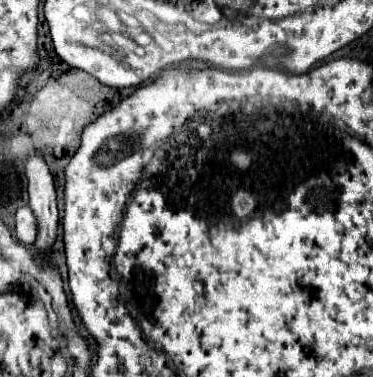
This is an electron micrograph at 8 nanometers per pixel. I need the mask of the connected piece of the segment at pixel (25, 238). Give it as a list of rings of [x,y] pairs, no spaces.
[[[28,206],[20,208],[16,212],[16,238],[22,244],[34,244],[38,234],[38,222],[34,220],[34,212],[30,212]]]

